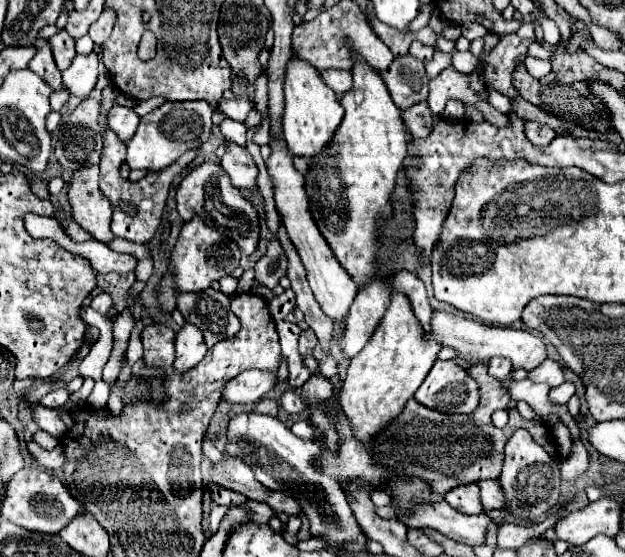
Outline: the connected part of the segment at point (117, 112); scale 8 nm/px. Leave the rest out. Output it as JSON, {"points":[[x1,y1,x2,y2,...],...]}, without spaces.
{"points":[[114,105,108,113,108,125,112,131,116,131,120,135,122,141,128,141,136,133,138,121,140,121,140,117,136,115,136,111,132,107]]}

